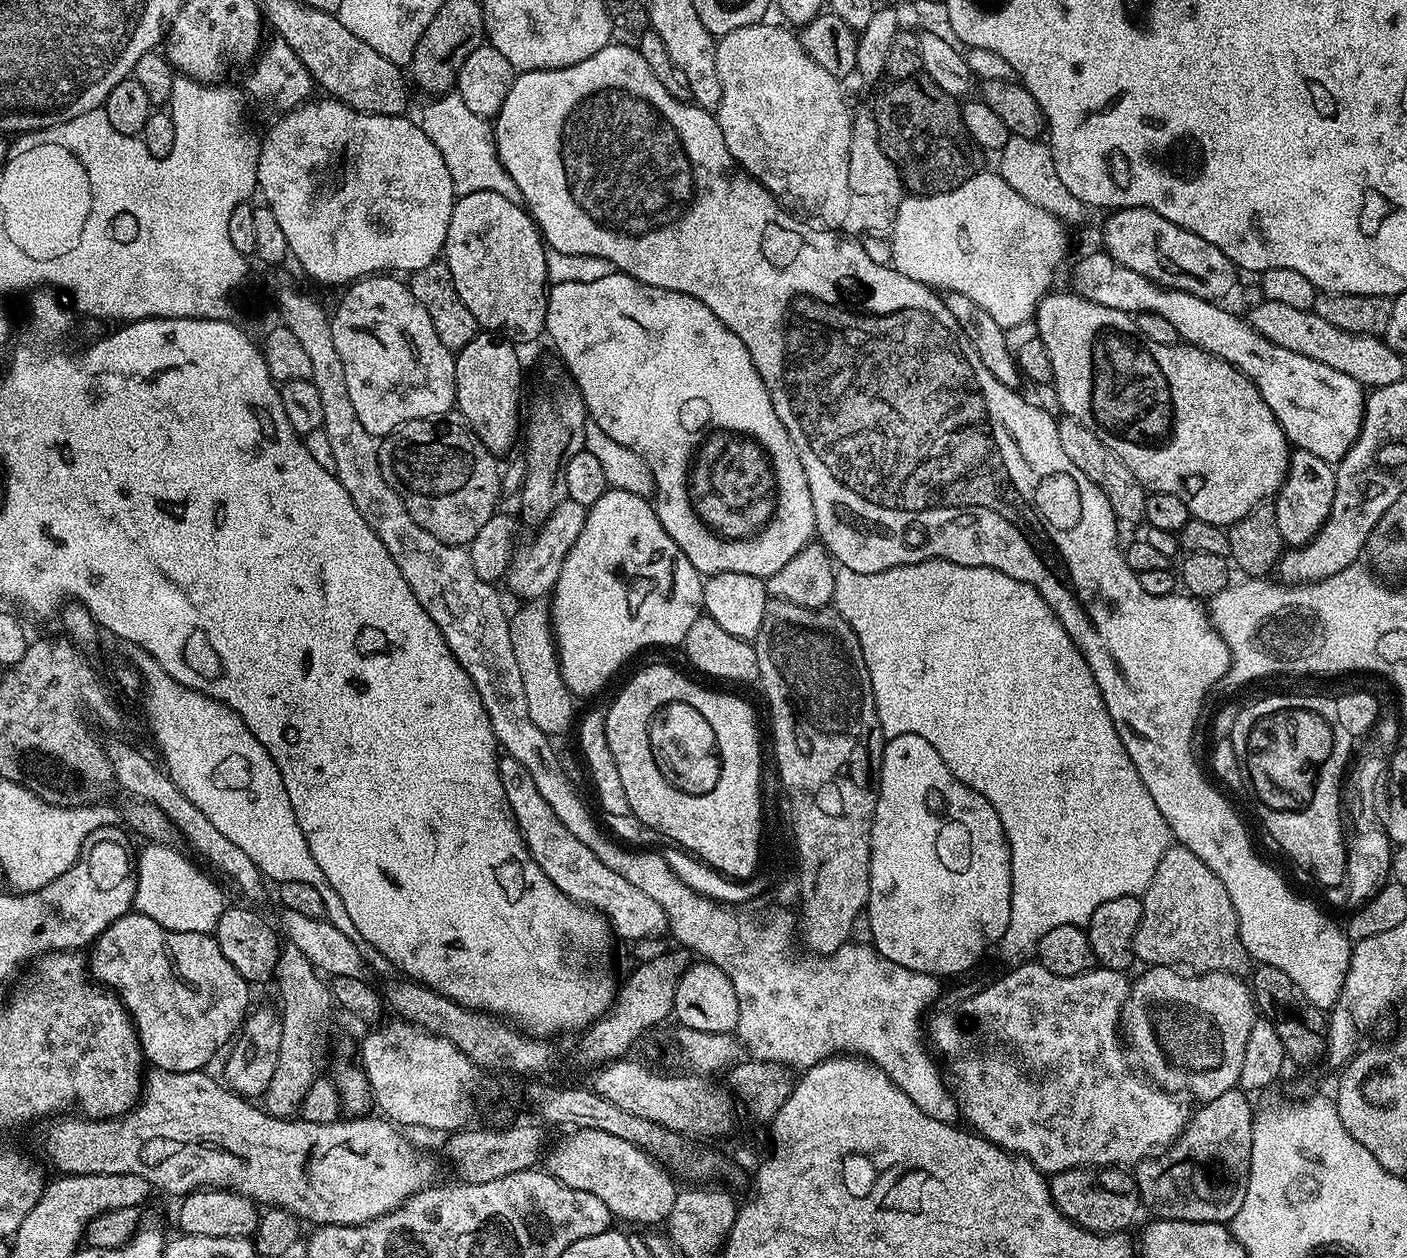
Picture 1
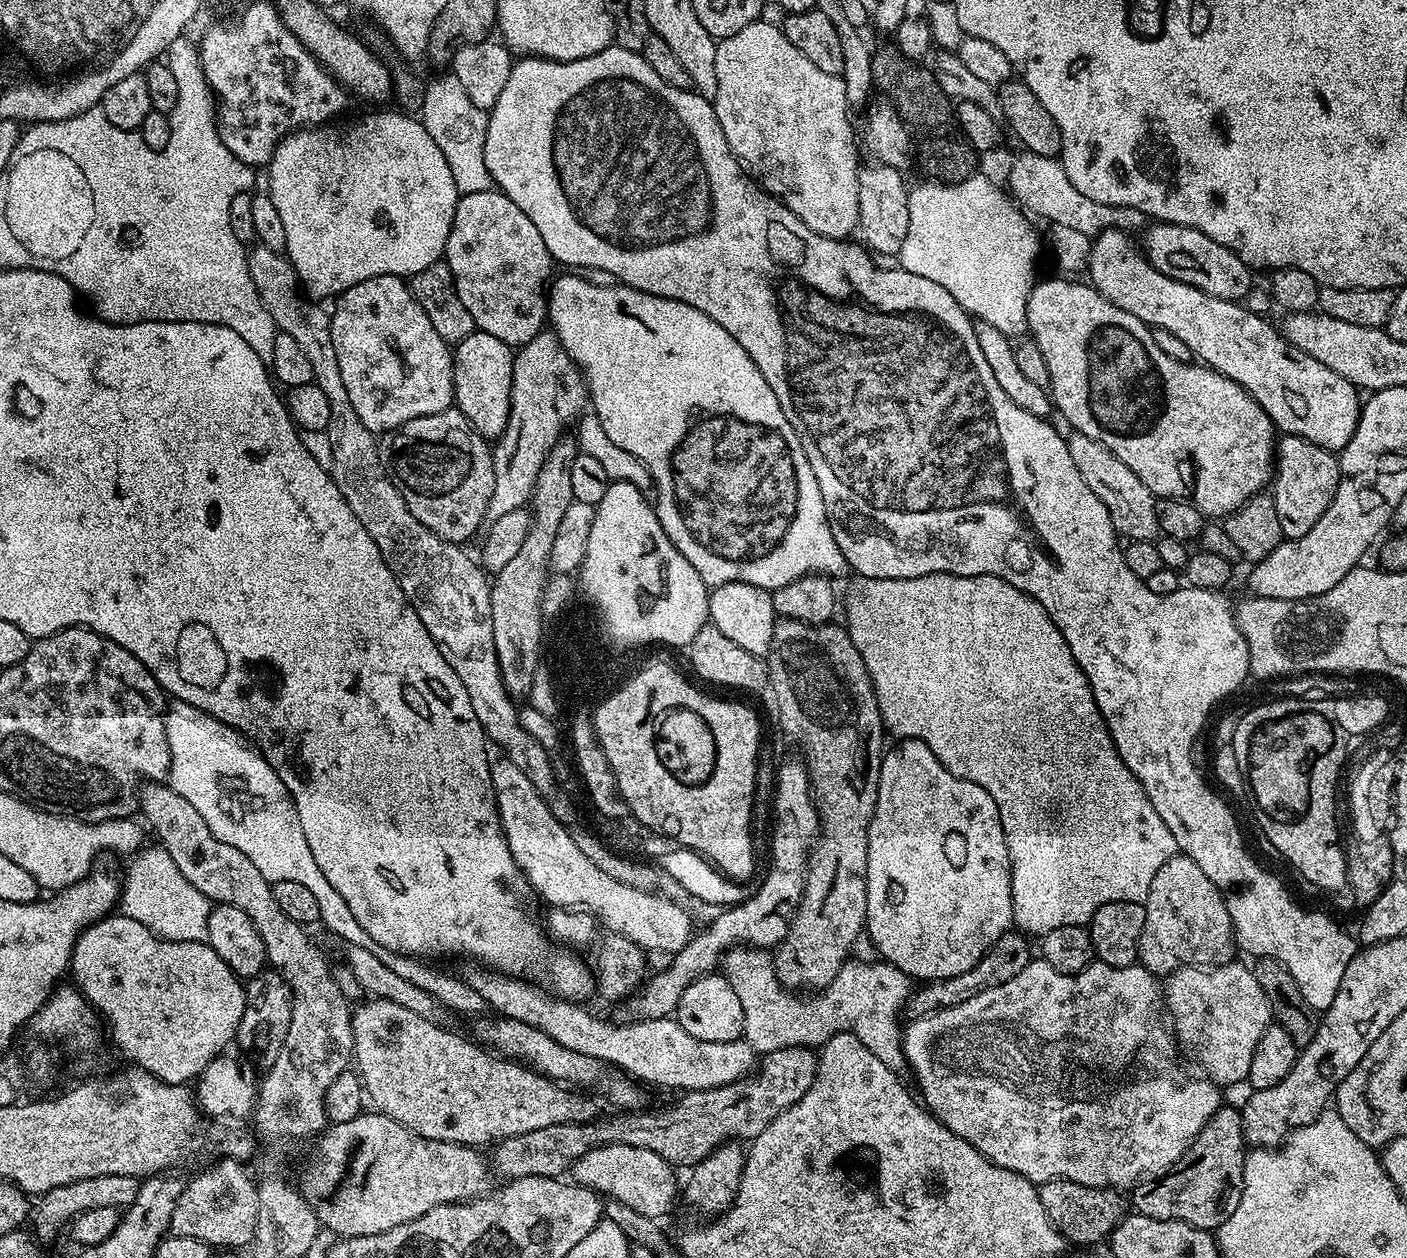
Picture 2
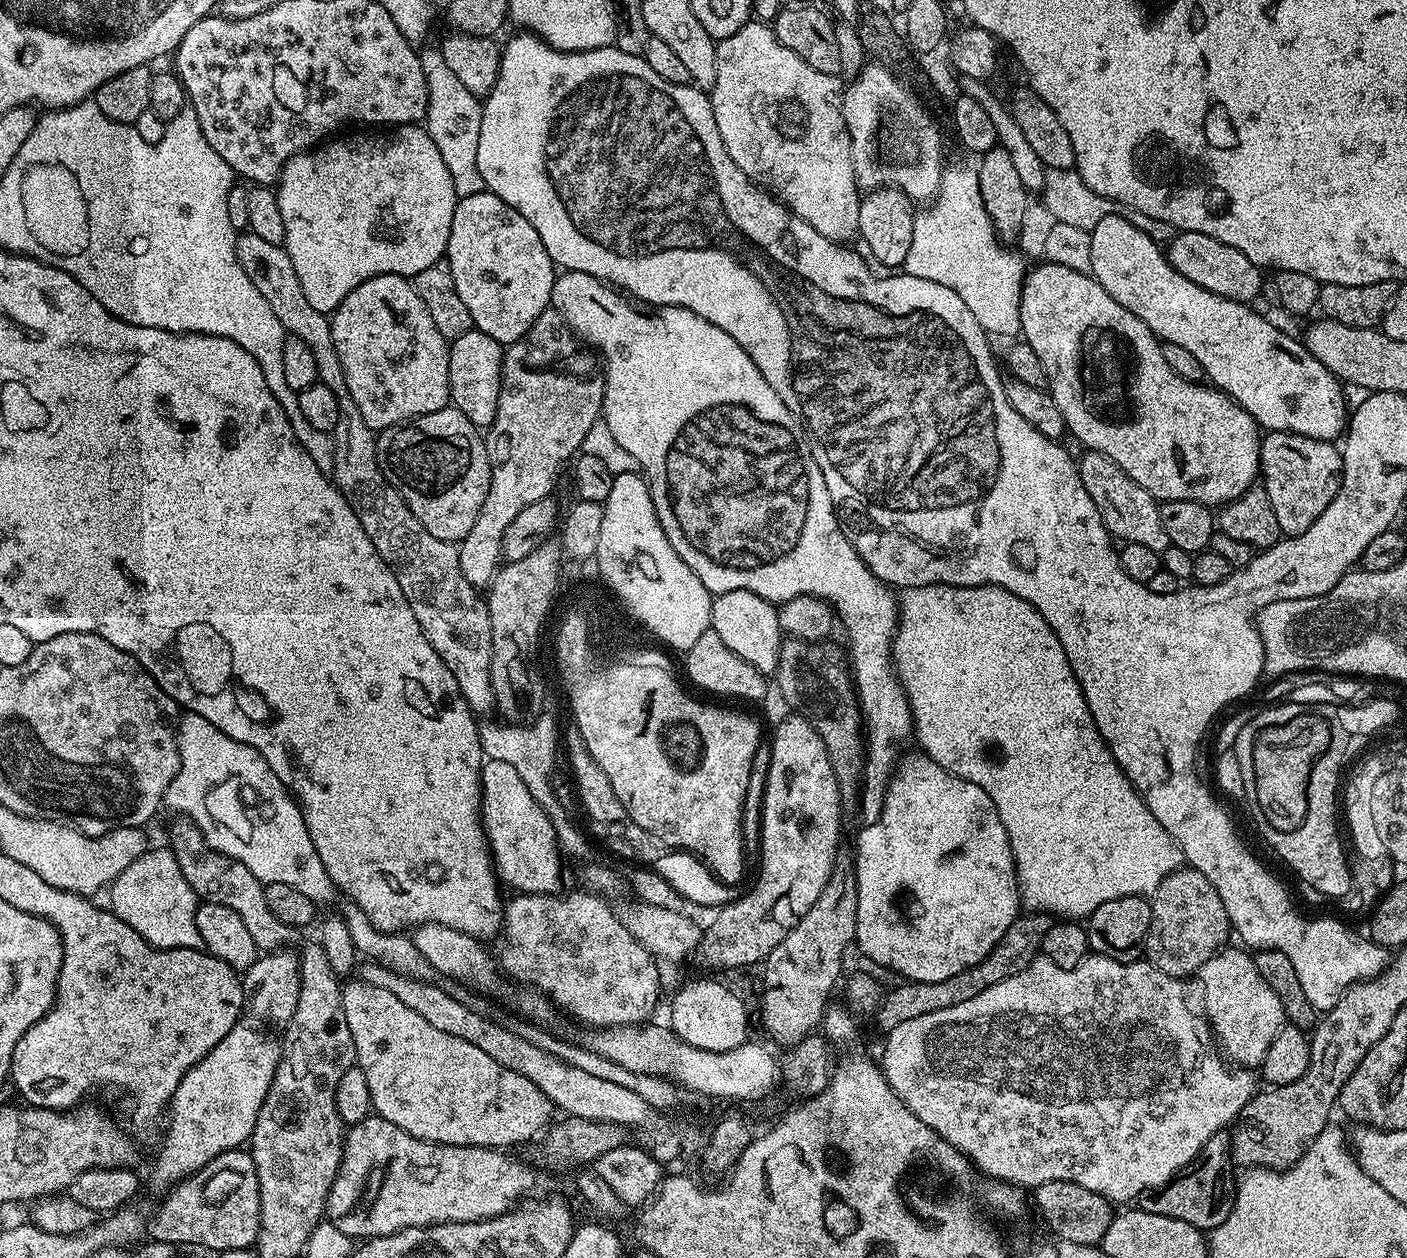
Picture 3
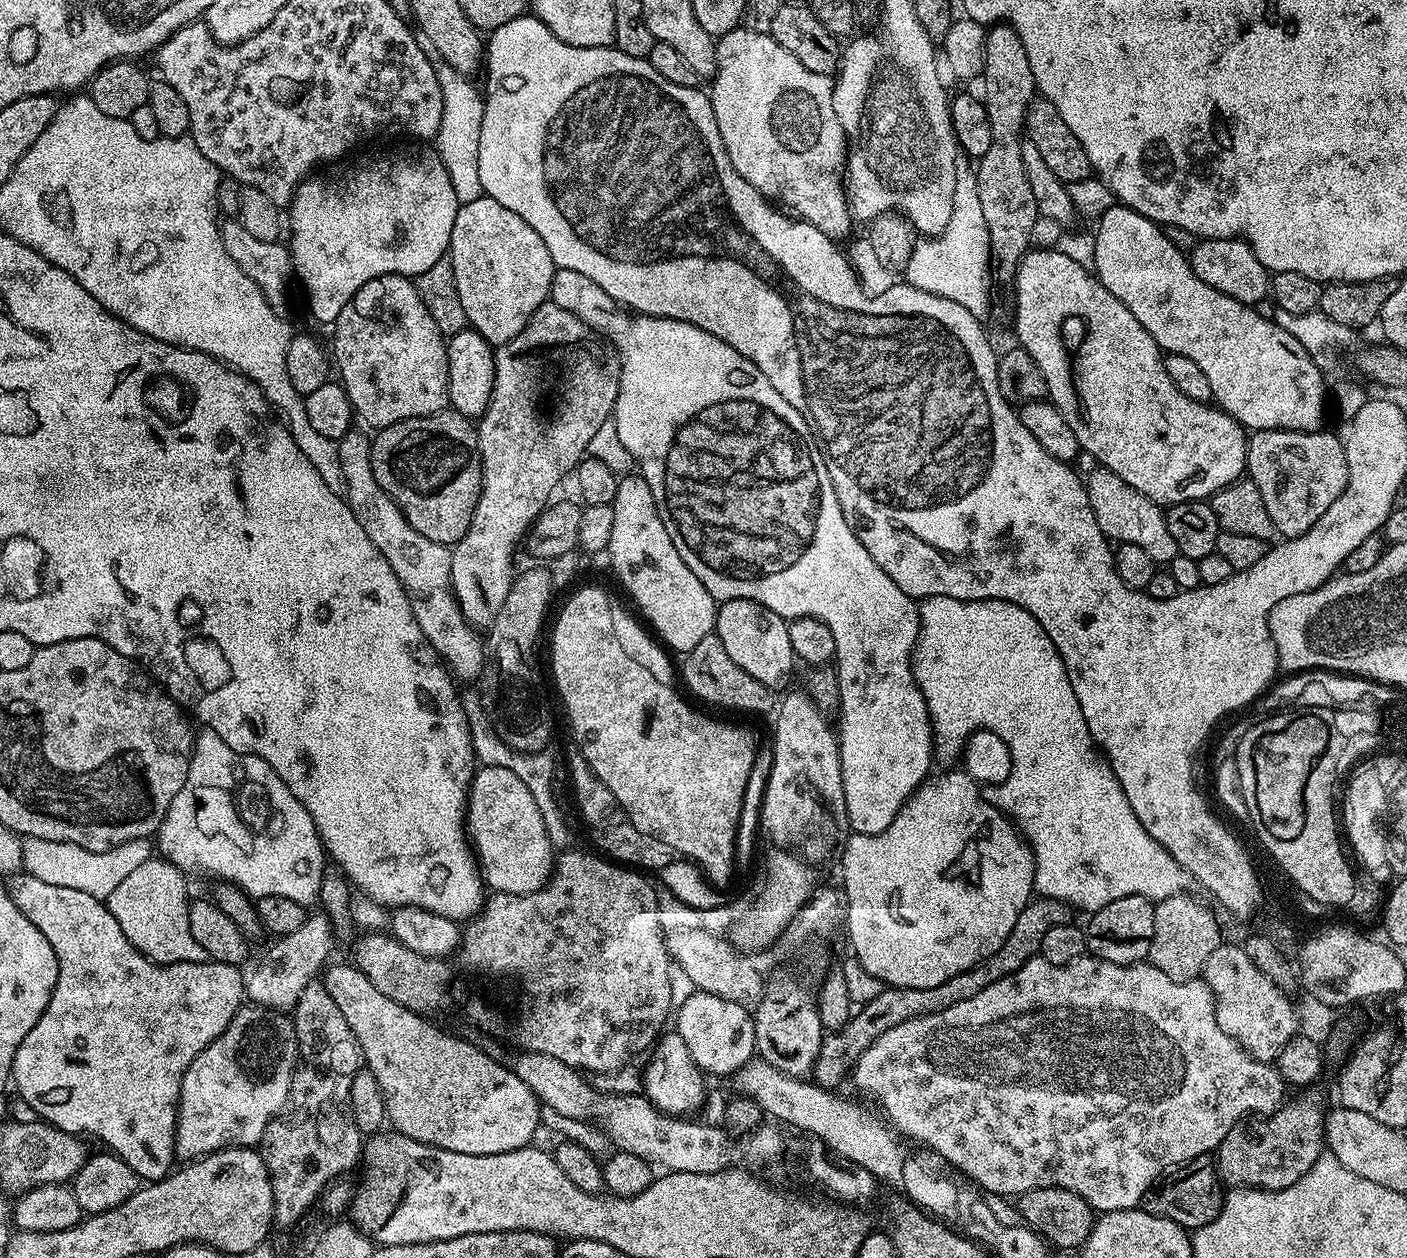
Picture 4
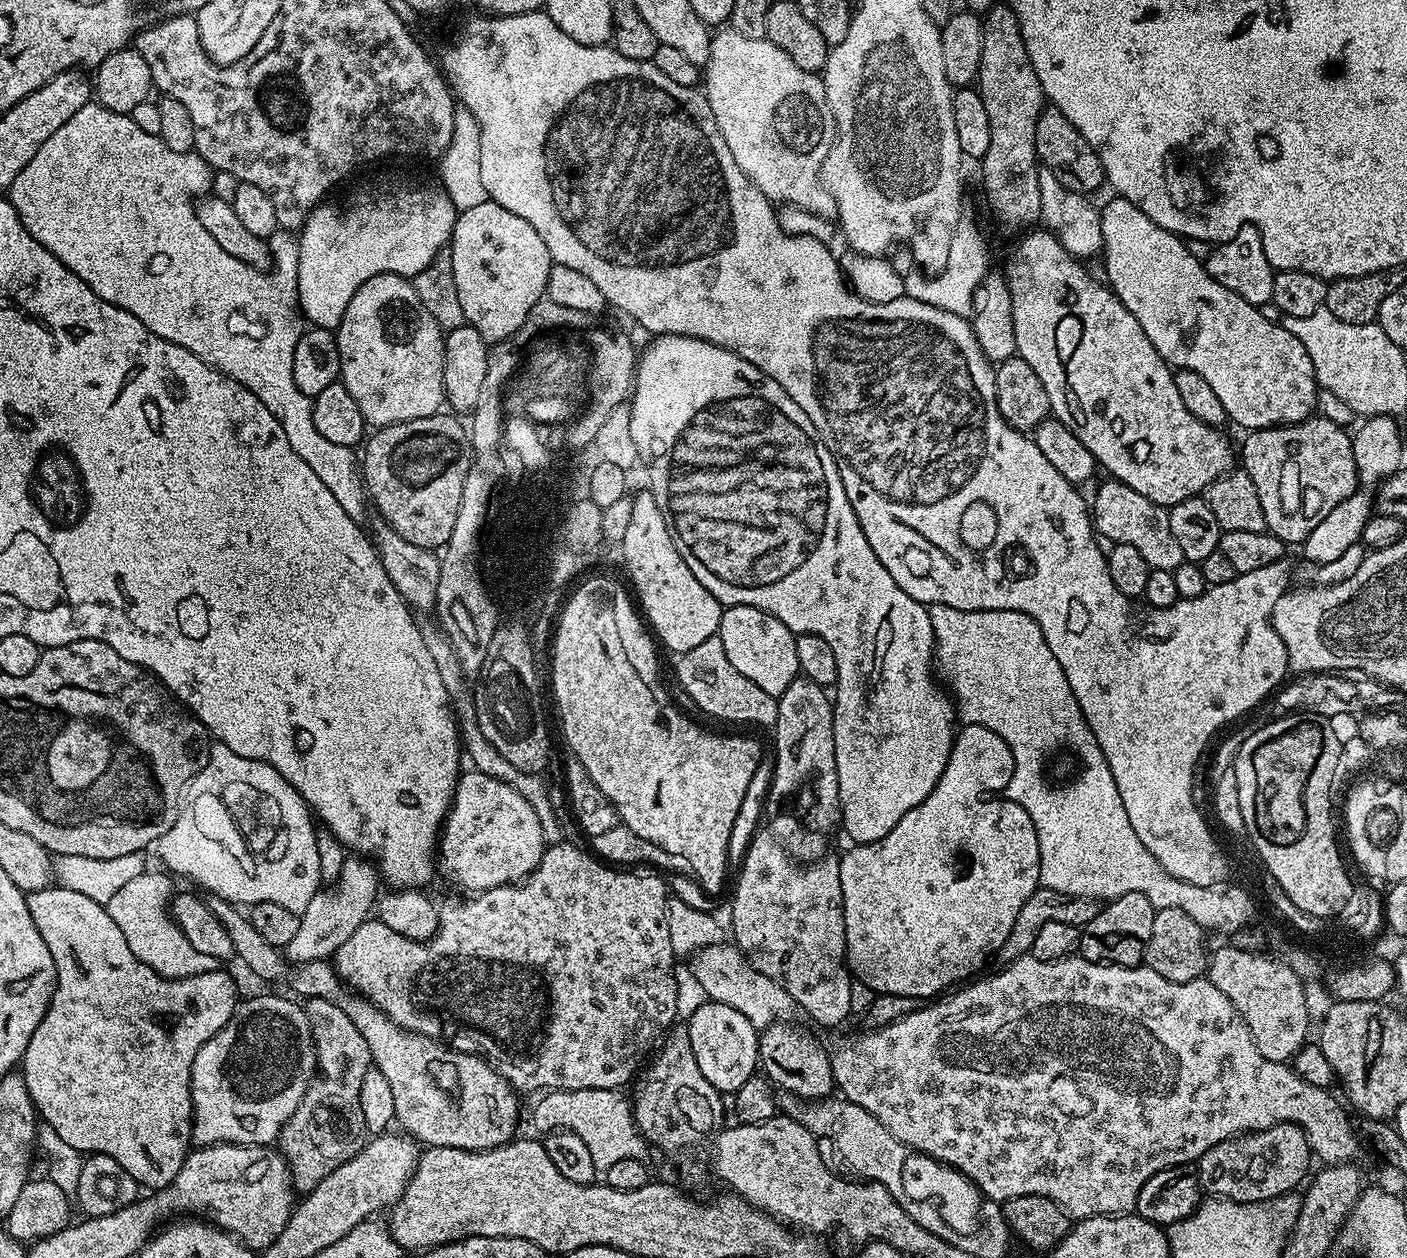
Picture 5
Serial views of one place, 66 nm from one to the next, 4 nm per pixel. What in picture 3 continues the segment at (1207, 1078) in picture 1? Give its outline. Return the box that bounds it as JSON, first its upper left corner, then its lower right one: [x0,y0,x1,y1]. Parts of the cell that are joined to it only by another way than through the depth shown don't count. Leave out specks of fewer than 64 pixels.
[1198,947,1284,1070]

